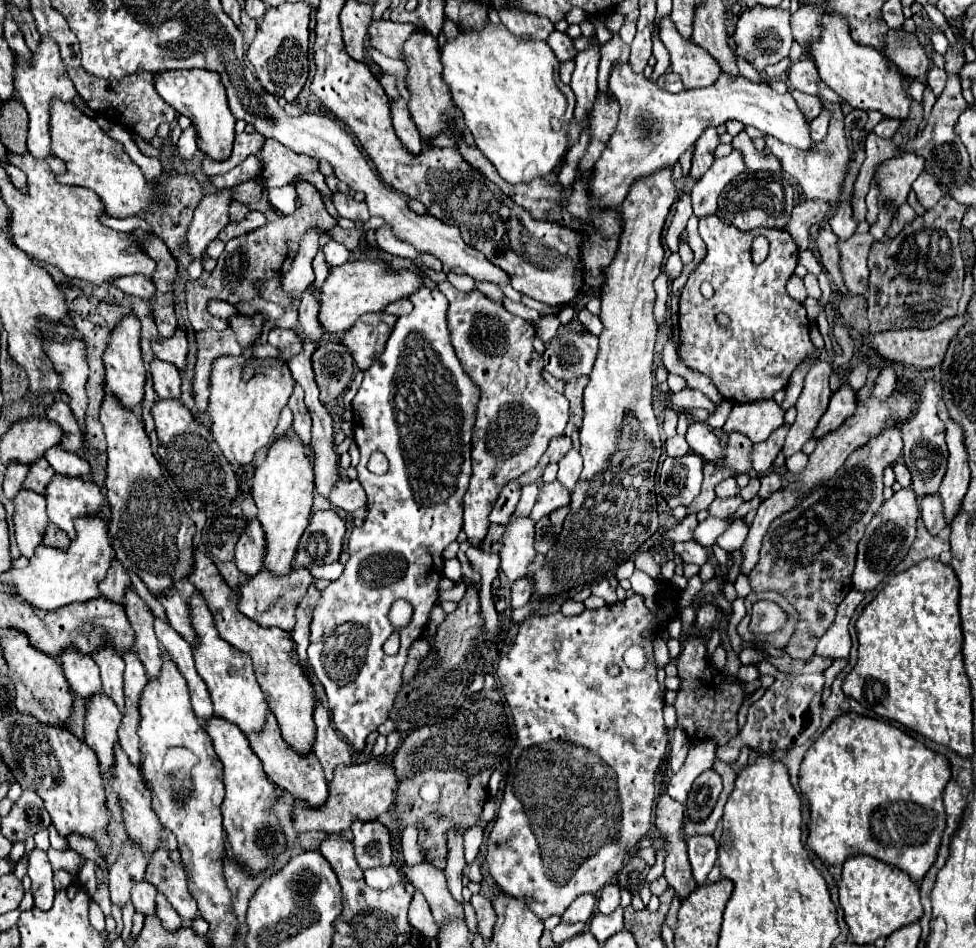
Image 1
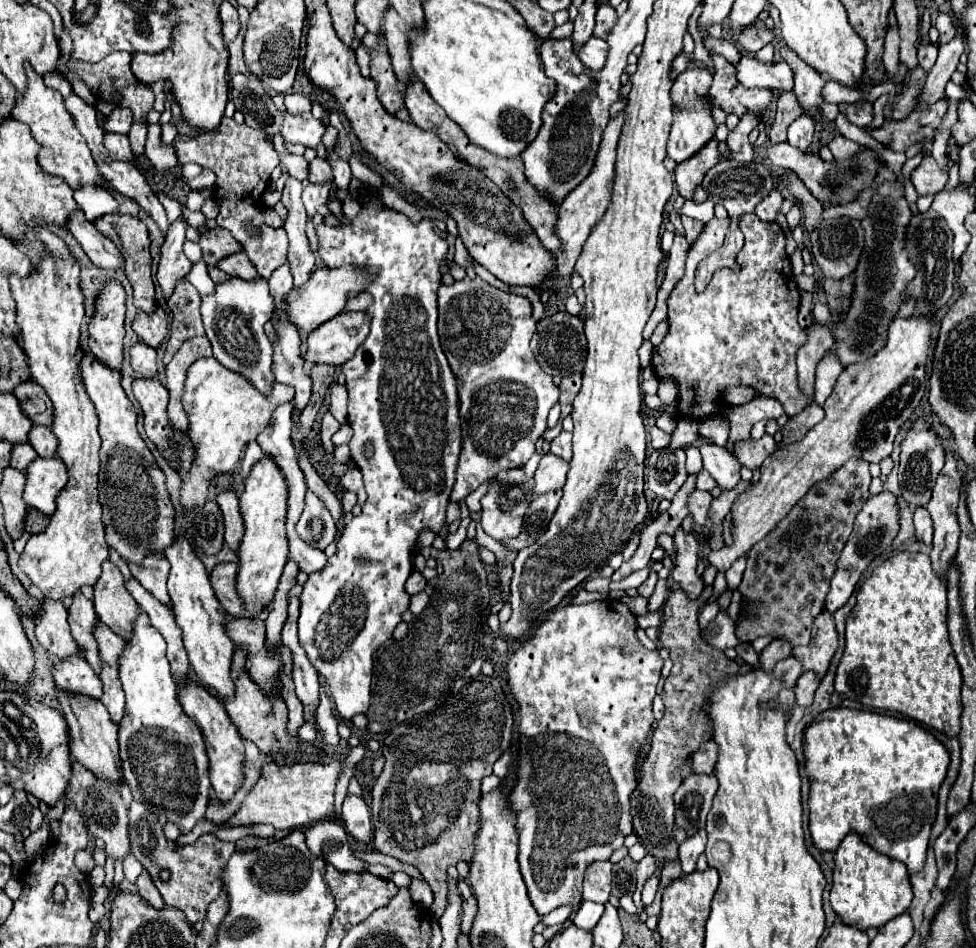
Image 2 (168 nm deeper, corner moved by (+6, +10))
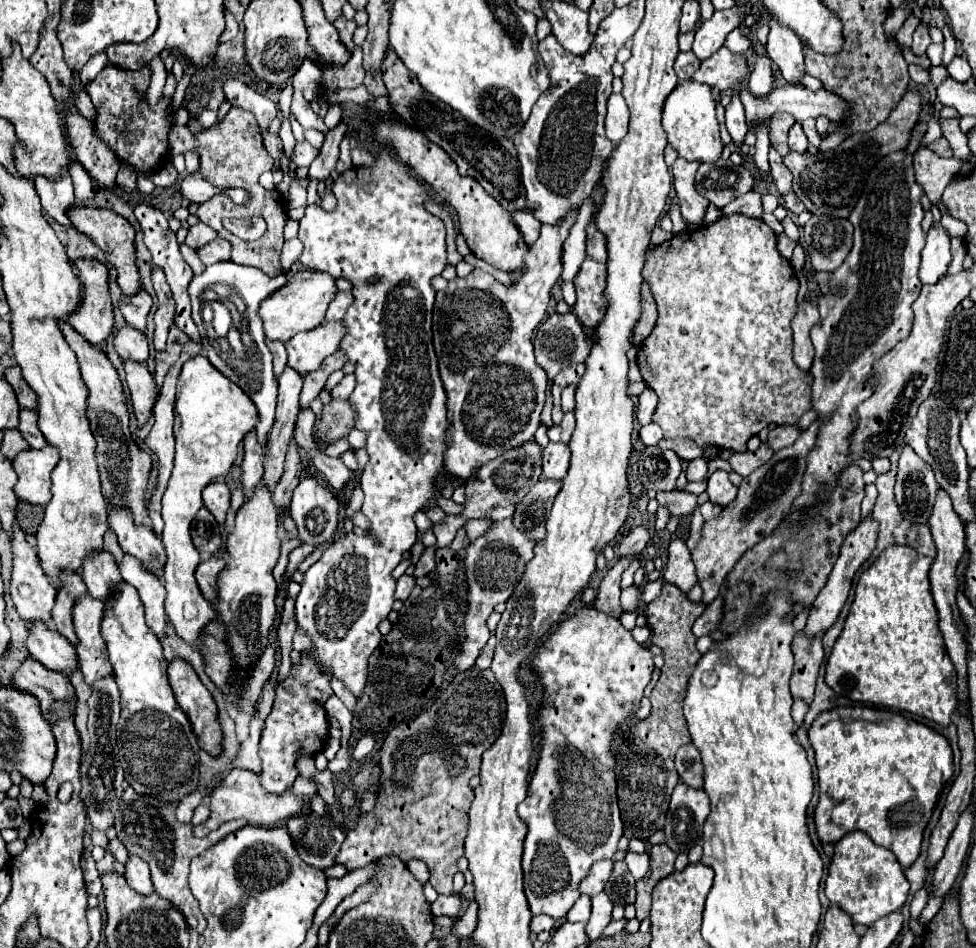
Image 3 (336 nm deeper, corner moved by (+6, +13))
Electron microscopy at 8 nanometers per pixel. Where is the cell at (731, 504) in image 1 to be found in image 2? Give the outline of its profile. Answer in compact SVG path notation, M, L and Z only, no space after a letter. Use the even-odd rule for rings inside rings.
M695 489L687 501L687 507L695 519L695 523L699 525L705 525L705 519L707 519L707 513L709 513L709 507L711 507L711 501L713 501L713 495L707 493L707 491L699 491Z

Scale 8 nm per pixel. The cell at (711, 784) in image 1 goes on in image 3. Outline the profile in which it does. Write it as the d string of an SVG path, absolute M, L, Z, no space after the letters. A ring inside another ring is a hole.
M683 782L677 784L671 796L669 812L665 818L665 844L681 854L701 844L703 822L709 814L709 798L703 790L693 790Z

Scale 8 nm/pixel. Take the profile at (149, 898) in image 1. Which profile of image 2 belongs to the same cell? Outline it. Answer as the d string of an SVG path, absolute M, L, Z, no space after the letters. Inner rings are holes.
M129 855L129 857L123 861L123 871L125 871L125 879L131 881L131 883L135 883L135 881L137 881L137 875L141 875L143 867L141 867L141 863L139 863L133 855Z

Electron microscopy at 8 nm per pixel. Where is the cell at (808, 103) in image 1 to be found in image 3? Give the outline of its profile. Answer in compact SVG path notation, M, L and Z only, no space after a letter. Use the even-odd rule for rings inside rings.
M775 114L769 120L769 138L773 148L781 154L787 156L789 154L789 146L787 146L787 132L789 128L795 124L793 116L785 116L785 114Z

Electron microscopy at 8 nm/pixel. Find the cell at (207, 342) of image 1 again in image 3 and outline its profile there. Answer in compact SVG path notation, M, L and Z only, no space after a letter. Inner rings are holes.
M187 342L179 360L169 368L167 376L165 376L165 382L163 382L163 388L161 388L161 394L155 402L155 408L153 408L153 414L155 414L155 424L149 432L149 436L145 438L145 444L149 446L151 452L157 454L157 464L159 464L159 476L157 476L157 486L149 498L149 504L147 504L147 512L149 512L149 518L151 518L151 524L153 524L153 532L157 532L157 536L161 536L163 532L163 520L161 520L161 496L167 488L167 480L171 476L171 468L173 468L173 452L175 452L175 436L173 436L173 404L175 404L175 384L177 384L177 376L181 372L181 366L189 360L189 358L195 358L197 354L201 354L203 346L197 344L197 342Z

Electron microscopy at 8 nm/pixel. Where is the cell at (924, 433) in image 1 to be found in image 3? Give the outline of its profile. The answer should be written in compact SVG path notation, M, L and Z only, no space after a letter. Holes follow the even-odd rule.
M909 446L899 456L899 470L895 482L895 498L905 520L913 524L927 524L939 484L933 470Z

